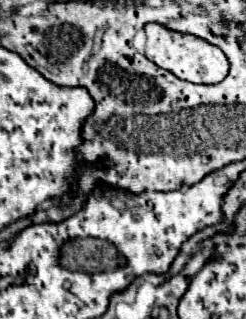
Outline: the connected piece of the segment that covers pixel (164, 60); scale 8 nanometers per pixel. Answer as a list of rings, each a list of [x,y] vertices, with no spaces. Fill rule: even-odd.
[[[156,23],[146,25],[144,31],[148,35],[146,57],[154,61],[158,67],[172,71],[176,77],[186,79],[190,83],[220,83],[228,75],[226,57],[210,57],[210,47],[200,47],[202,45],[200,41],[178,37],[176,33],[168,33],[162,25],[156,25]]]

